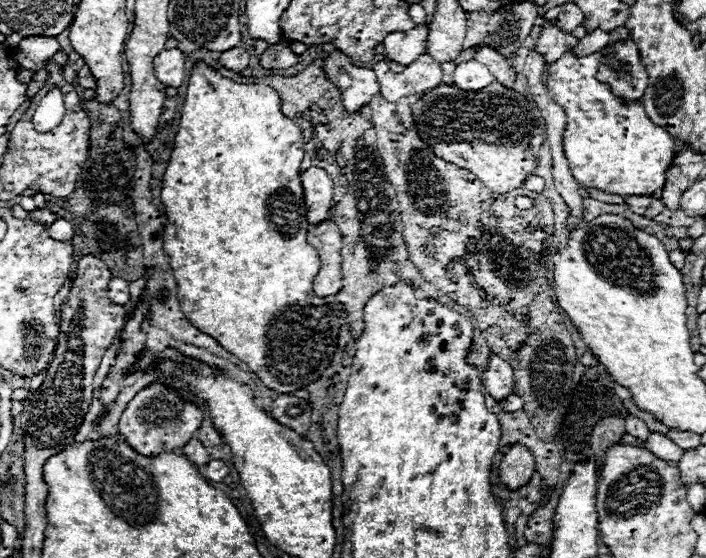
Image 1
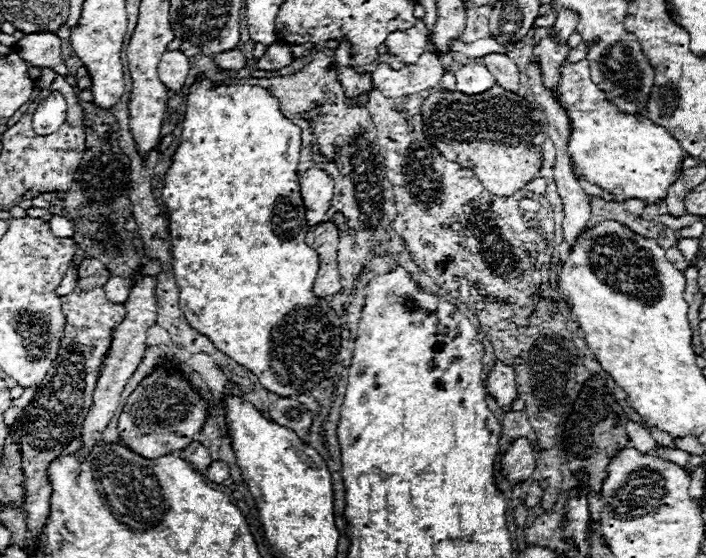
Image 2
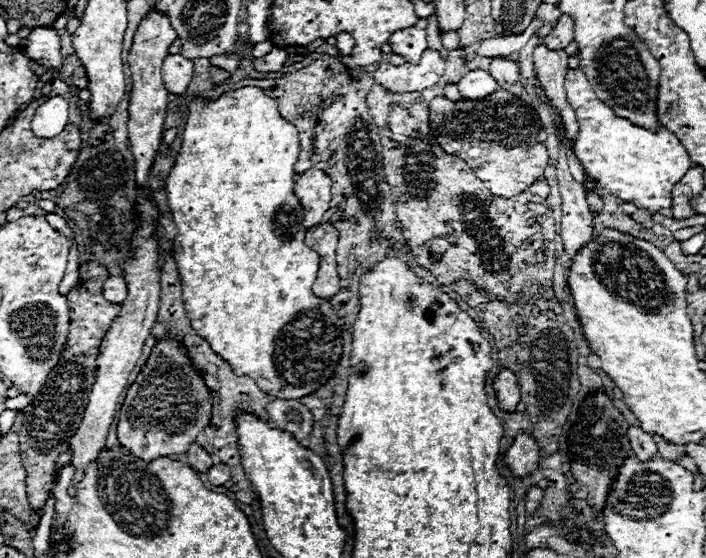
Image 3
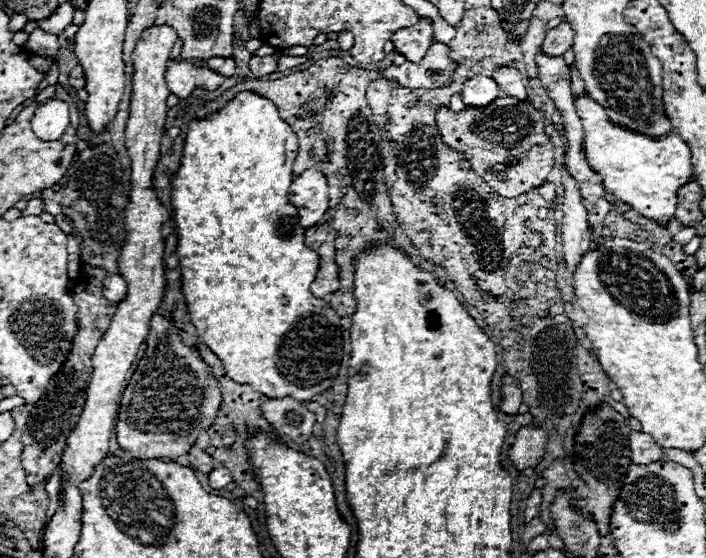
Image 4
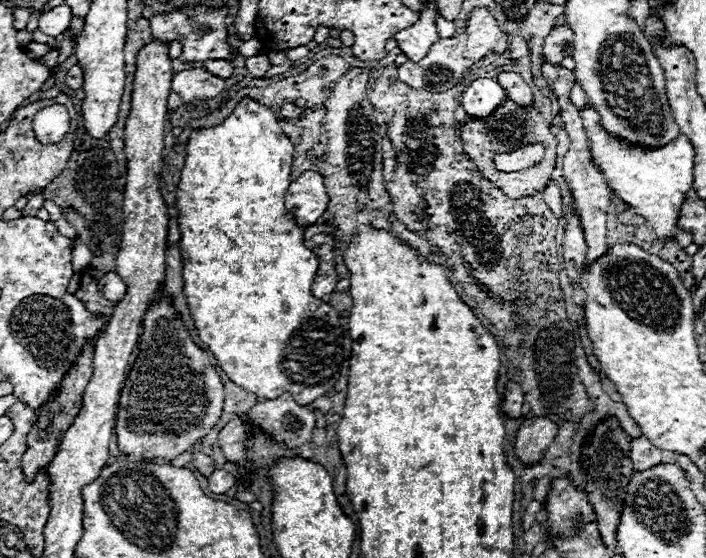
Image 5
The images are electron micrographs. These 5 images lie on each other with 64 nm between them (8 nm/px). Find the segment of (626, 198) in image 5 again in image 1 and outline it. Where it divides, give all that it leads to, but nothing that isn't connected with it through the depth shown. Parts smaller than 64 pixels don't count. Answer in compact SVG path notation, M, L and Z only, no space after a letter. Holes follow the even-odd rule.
M568 50L554 64L544 64L544 86L566 112L564 156L572 176L582 186L620 196L650 196L664 188L664 176L678 144L644 114L642 102L624 104L622 98L612 94L608 84L596 80L596 70L604 56L604 50L590 56L576 56Z

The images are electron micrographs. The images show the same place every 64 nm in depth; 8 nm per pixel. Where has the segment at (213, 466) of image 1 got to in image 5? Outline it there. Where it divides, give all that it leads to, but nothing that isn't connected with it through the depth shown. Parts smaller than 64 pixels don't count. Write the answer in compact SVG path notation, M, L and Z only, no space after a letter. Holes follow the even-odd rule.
M216 468L216 472L212 472L212 476L208 476L208 488L214 494L224 494L228 488L232 488L236 484L234 476L222 468Z

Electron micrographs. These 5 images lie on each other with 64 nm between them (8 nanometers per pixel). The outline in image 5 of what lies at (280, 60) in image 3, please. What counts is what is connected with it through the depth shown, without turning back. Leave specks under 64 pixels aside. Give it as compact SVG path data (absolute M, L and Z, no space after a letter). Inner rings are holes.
M258 54L258 56L252 56L252 58L248 58L246 60L246 70L254 76L254 78L260 78L260 76L264 76L268 70L270 70L270 60L268 60L268 56L264 56L264 54Z

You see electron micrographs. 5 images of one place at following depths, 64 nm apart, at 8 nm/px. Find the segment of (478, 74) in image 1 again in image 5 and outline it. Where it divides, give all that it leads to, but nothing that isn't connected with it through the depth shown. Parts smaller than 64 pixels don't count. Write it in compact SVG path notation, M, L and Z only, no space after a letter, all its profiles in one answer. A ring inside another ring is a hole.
M490 78L472 80L470 86L462 92L462 106L468 116L484 118L494 112L494 108L506 98L504 88Z

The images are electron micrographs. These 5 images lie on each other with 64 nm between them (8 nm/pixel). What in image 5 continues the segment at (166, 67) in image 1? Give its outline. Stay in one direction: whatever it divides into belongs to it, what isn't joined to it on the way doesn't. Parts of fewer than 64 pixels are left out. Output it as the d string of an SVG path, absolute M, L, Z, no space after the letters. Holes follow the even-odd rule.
M188 68L182 72L174 72L170 88L184 102L192 102L196 98L214 98L226 88L226 80L210 74L204 68Z

